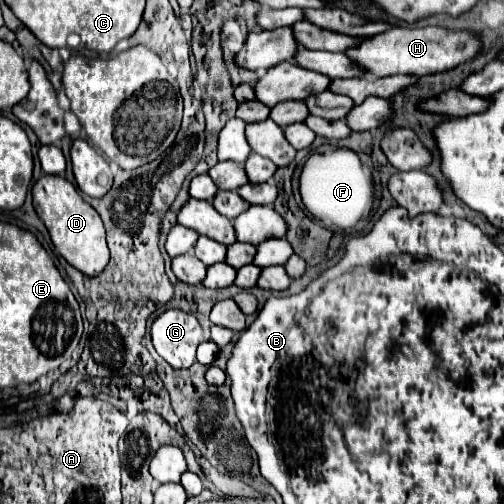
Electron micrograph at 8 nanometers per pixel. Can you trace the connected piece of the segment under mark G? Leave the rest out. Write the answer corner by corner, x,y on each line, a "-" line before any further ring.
169,308
151,324
151,340
157,354
173,368
189,368
201,344
203,330
189,312

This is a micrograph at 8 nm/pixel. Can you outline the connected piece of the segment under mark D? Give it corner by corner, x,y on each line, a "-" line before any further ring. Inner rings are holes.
43,174
33,190
33,208
37,216
43,220
43,224
49,230
51,242
55,244
57,252
77,270
81,270
87,276
97,276
109,262
109,248
105,244
105,228
95,212
93,206
89,206
77,192
77,188
55,174

